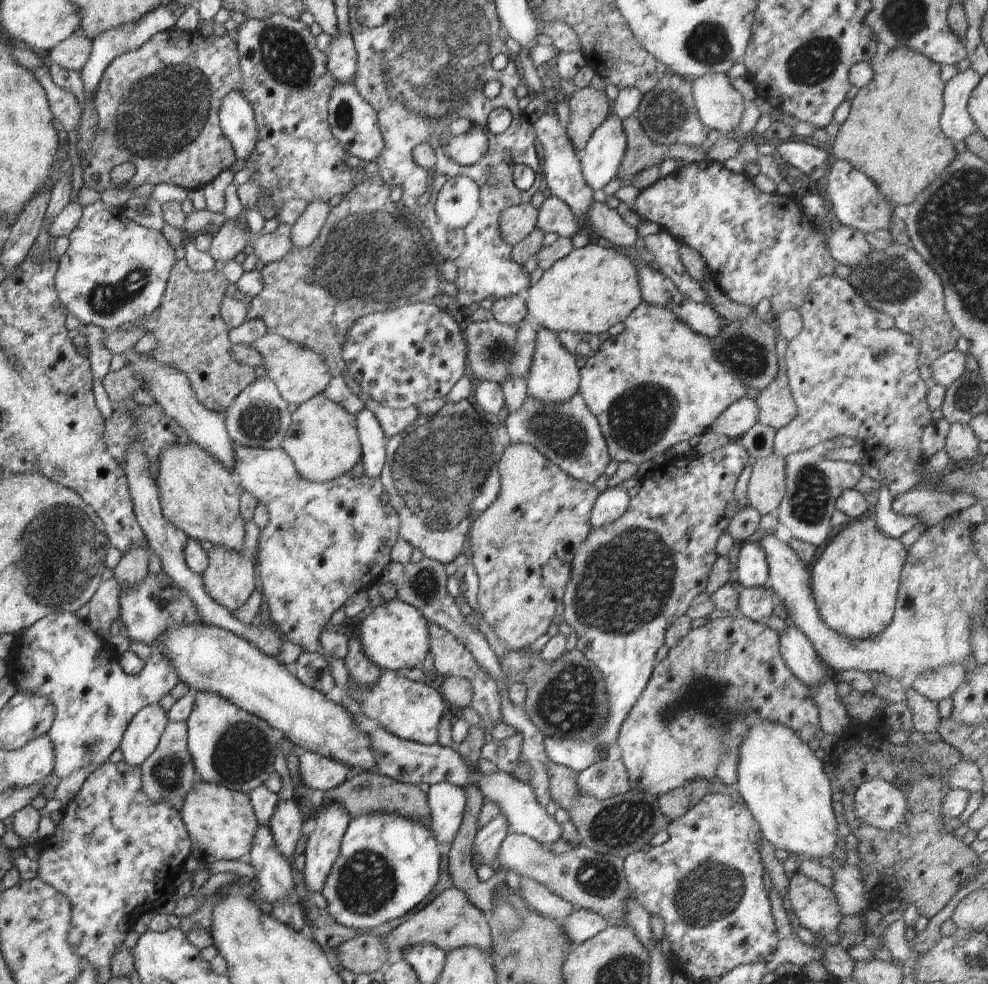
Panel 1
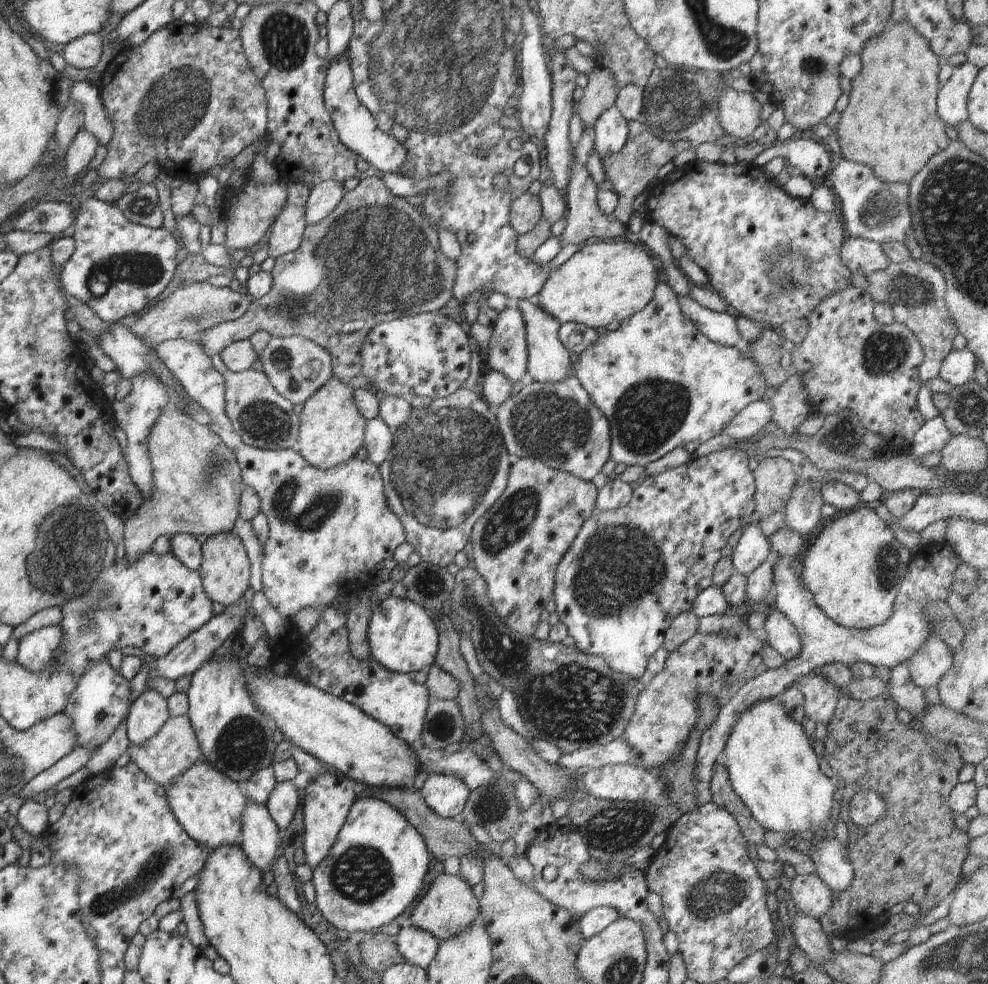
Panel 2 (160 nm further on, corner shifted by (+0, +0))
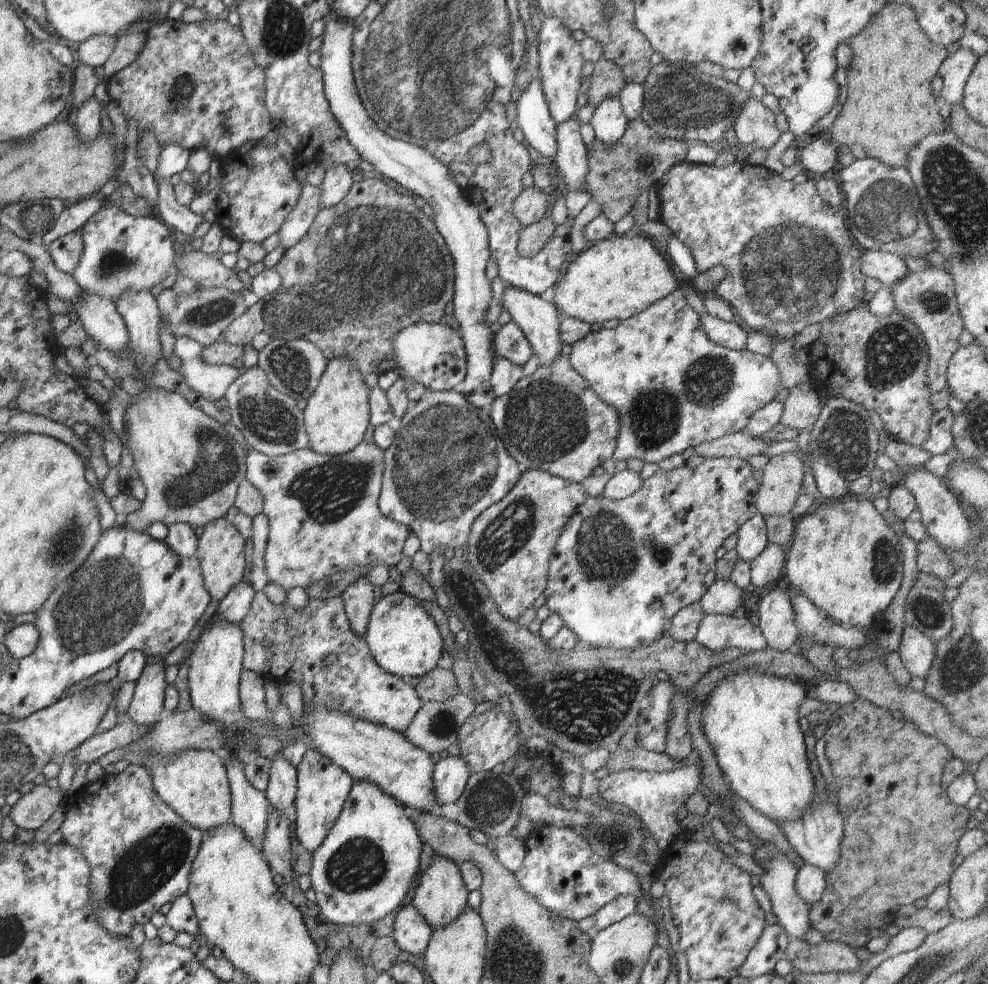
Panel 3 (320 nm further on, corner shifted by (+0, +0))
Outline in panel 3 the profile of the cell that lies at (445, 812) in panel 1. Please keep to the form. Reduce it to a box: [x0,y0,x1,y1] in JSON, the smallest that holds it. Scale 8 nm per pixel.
[433,755,471,806]

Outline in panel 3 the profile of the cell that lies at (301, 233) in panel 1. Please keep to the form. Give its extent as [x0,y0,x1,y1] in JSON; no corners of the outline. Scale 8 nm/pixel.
[320,164,354,208]

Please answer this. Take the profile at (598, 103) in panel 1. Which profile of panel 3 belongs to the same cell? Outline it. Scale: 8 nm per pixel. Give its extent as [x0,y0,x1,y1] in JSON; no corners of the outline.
[588,58,626,106]

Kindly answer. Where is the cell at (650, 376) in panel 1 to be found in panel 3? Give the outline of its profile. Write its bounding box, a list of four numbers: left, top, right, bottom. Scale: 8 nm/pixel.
[568,288,783,463]

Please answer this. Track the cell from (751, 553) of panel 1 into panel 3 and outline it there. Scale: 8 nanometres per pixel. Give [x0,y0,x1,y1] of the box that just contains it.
[735,514,769,562]

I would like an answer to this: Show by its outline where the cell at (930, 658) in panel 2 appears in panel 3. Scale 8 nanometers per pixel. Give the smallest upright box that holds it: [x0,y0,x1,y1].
[897,625,935,679]

